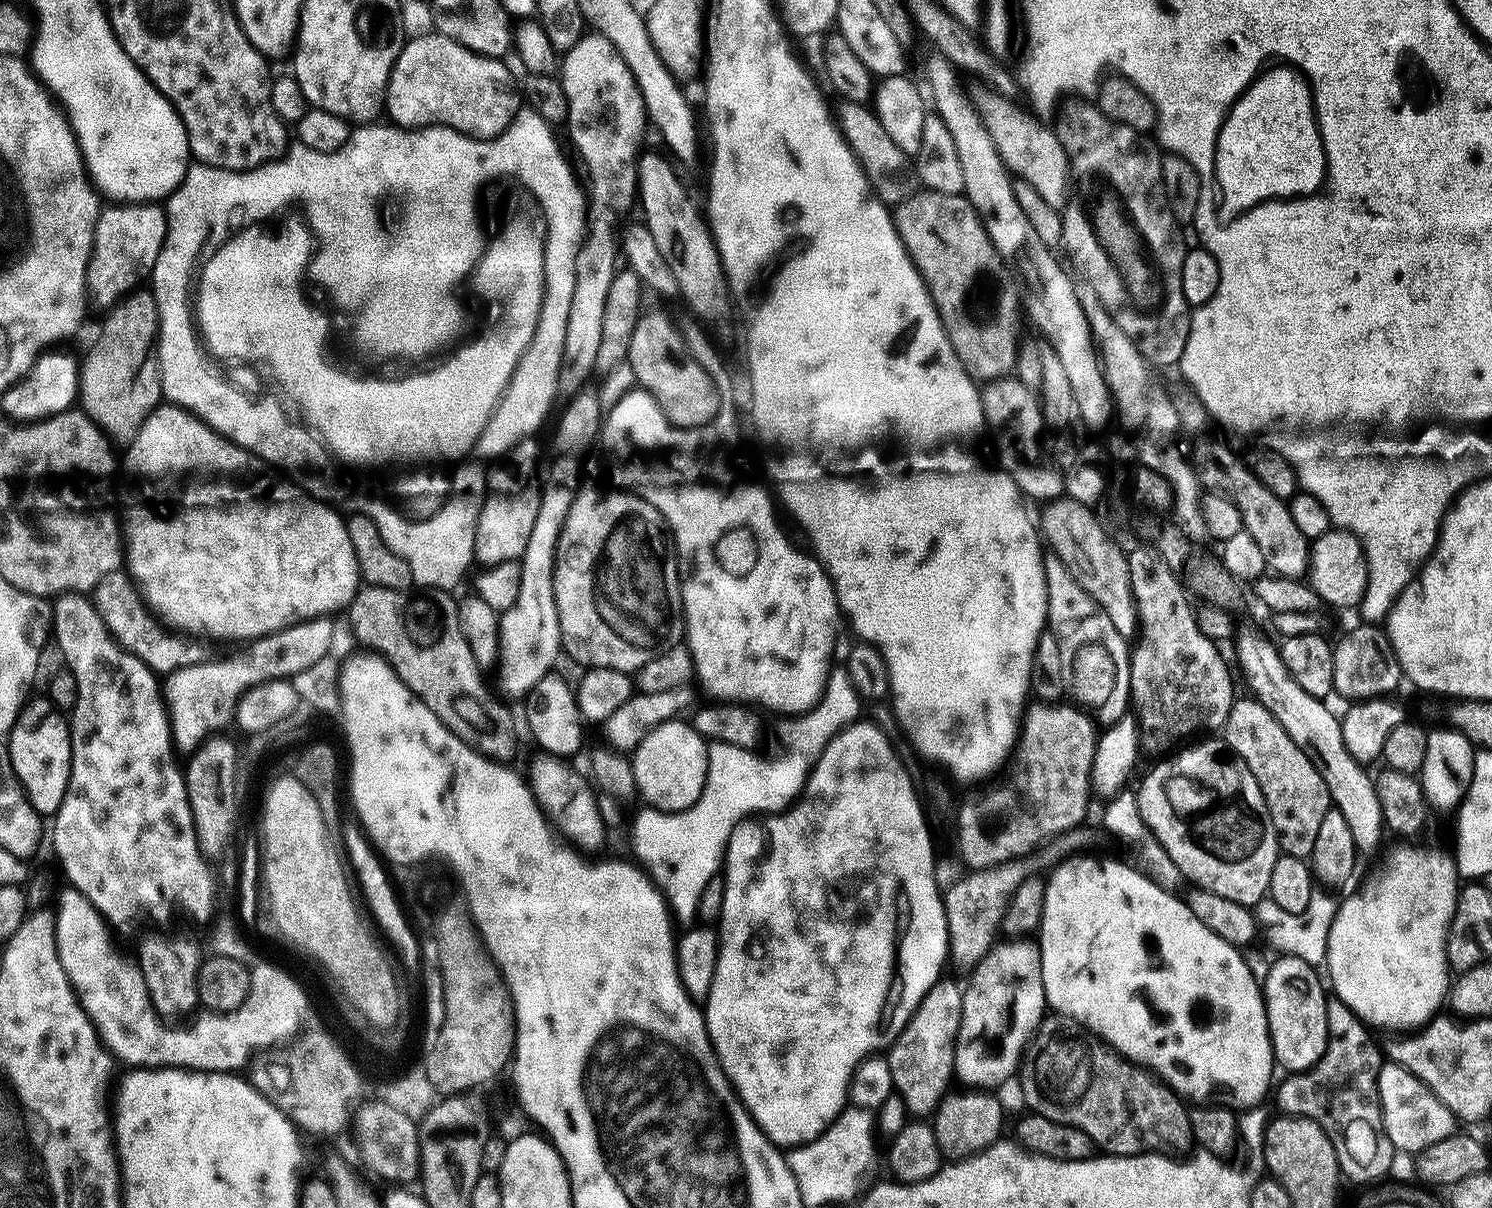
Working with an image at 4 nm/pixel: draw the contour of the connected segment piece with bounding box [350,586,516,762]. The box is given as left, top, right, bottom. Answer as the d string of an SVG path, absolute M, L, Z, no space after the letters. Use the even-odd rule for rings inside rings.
M361 587L350 605L352 628L357 638L364 644L378 647L375 649L387 657L404 684L415 693L416 699L421 700L457 738L490 760L512 762L508 760L516 756L516 720L507 708L509 705L494 694L492 697L484 686L484 680L480 677L482 669L476 664L474 654L463 636L462 627L459 626L457 601L451 600L448 597L451 595L444 590L424 590L419 594L421 596L385 588Z

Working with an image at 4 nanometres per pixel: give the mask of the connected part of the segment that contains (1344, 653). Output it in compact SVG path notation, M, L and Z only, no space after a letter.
M1361 622L1358 630L1343 633L1334 644L1333 693L1345 696L1345 701L1359 702L1387 697L1402 684L1400 663L1396 651L1388 641L1387 631L1372 622Z

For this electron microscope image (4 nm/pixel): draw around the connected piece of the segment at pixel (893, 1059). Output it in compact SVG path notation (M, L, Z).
M947 978L937 980L912 1011L912 1017L900 1031L896 1043L887 1049L886 1059L892 1075L892 1087L904 1103L909 1117L931 1117L949 1091L948 1083L953 1083L954 1050L962 1018L963 997L961 985Z

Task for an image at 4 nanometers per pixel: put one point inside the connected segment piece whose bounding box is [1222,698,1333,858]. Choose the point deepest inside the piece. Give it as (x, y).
(1296, 794)

